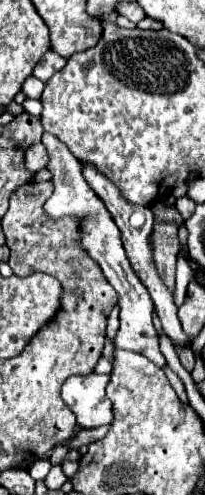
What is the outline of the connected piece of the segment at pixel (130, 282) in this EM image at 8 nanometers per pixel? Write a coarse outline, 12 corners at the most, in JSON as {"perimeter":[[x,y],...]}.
{"perimeter":[[51,133],[55,193],[45,211],[73,215],[81,245],[121,297],[117,349],[157,359],[153,303],[127,263],[119,229]]}

